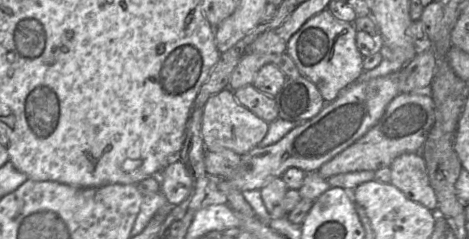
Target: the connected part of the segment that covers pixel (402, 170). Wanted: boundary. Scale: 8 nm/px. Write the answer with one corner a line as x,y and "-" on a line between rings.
403,153
391,165
391,184
408,199
420,203
431,211
437,211
437,198
430,185
425,160
421,153

